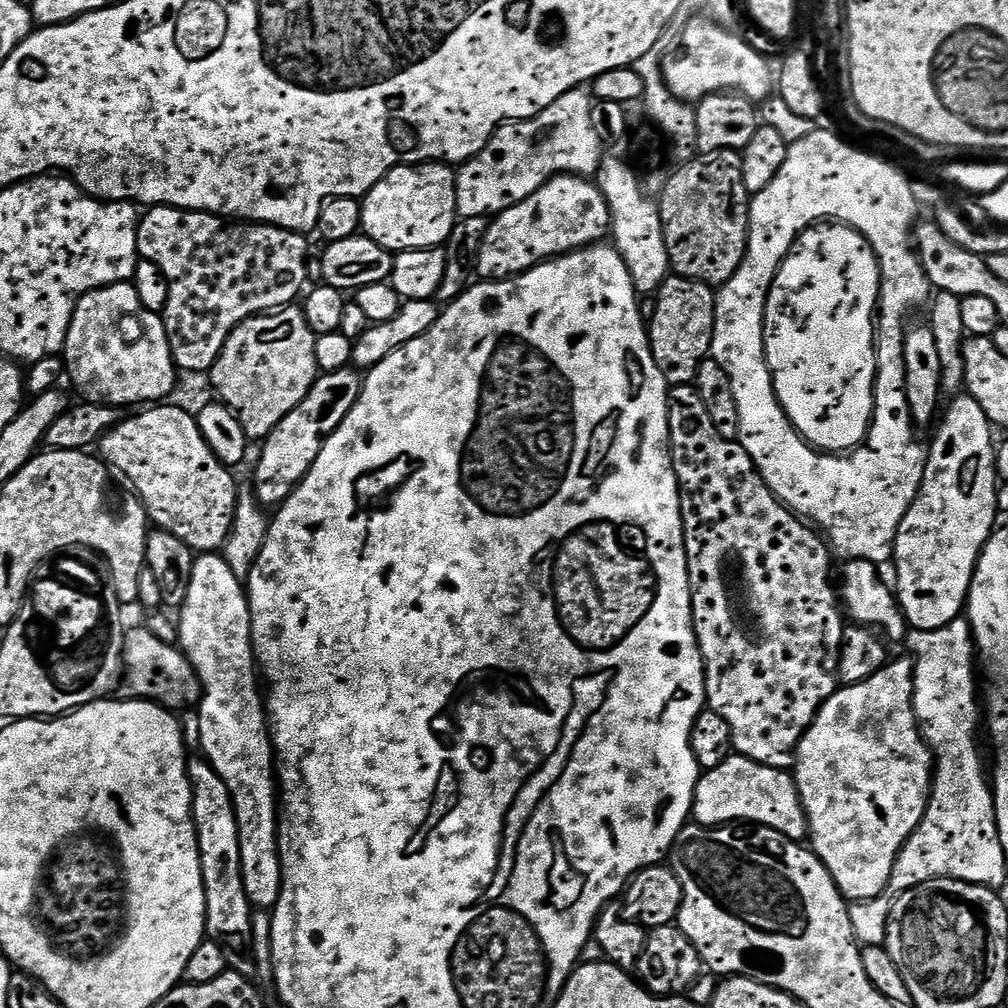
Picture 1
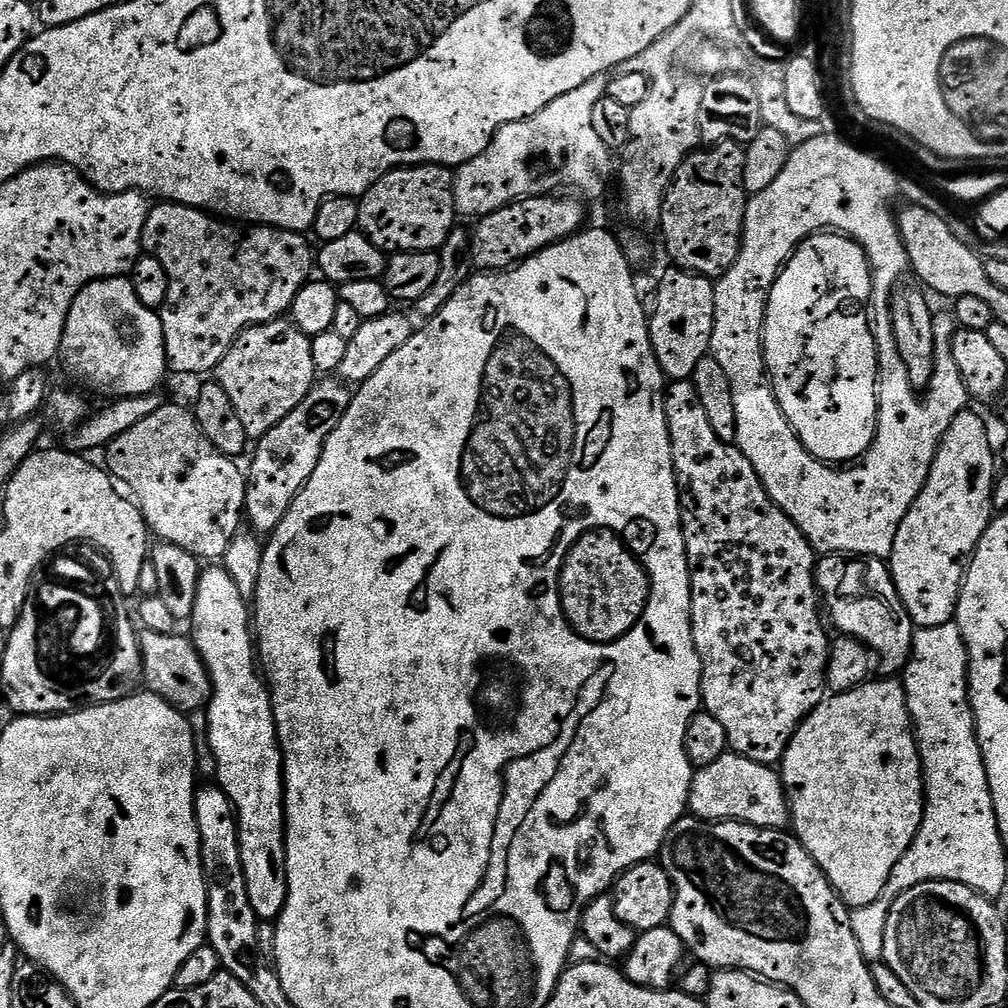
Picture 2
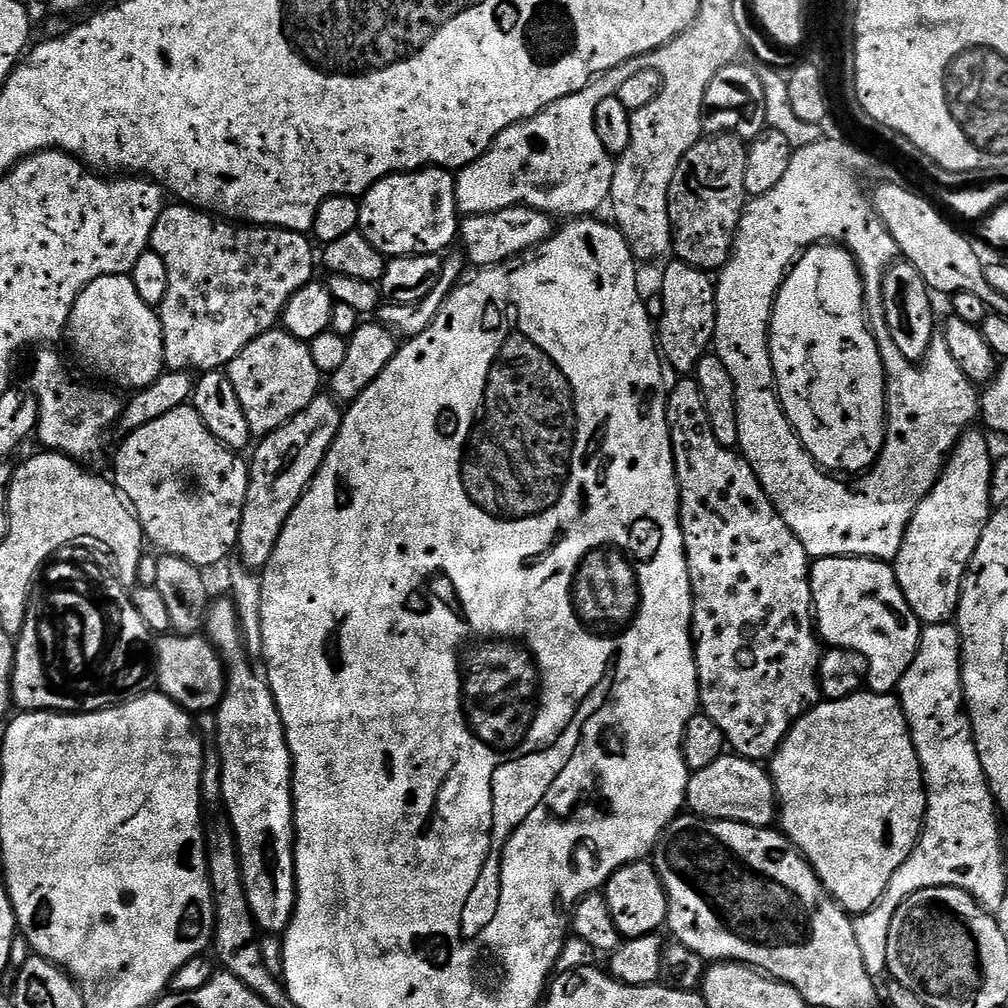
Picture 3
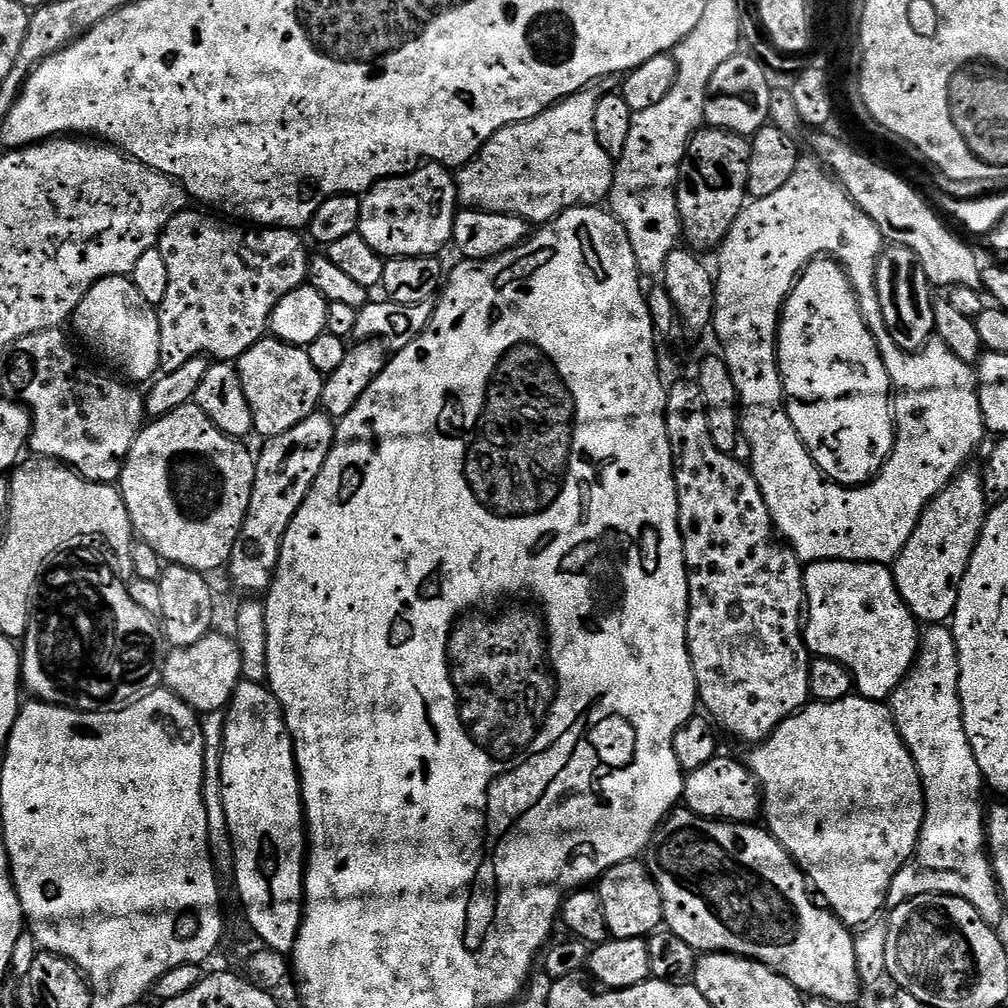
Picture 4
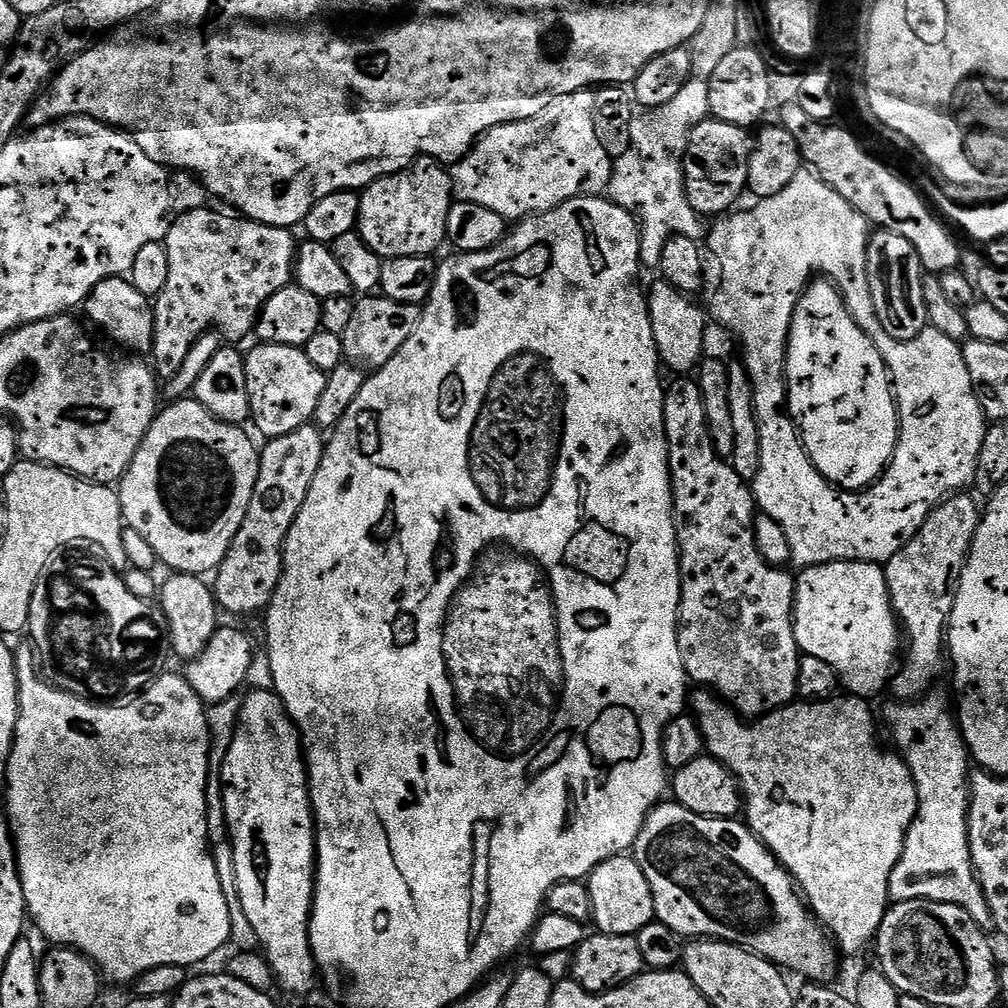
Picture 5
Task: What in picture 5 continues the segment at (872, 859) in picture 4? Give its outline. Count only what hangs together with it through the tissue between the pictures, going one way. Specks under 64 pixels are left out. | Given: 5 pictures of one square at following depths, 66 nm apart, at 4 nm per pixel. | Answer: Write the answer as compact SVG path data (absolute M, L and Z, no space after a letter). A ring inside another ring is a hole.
M700 690L697 692L700 693L697 696L695 693L691 697L690 708L700 722L707 755L726 765L736 775L736 779L740 781L742 812L745 817L748 815L746 817L748 827L780 859L781 866L792 875L792 879L798 885L809 909L830 933L841 953L860 952L867 944L869 947L870 942L875 941L876 933L879 932L884 916L888 913L890 907L888 894L890 874L902 858L906 834L912 823L916 821L916 811L920 805L916 783L908 768L908 763L904 761L904 757L895 751L892 751L893 753L887 752L886 749L879 748L876 745L876 724L872 721L871 710L868 709L871 708L869 701L861 700L859 696L844 694L839 698L819 702L793 702L785 708L777 708L775 712L770 712L767 716L759 717L755 722L745 722L735 708L729 706L723 699L718 698L715 691Z

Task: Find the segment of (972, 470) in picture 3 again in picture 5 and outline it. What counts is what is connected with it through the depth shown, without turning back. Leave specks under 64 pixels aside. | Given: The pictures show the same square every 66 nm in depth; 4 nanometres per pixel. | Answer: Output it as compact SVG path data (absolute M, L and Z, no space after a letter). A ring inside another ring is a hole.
M953 494L943 504L937 504L911 542L883 565L892 608L902 621L907 639L912 639L909 644L907 641L902 667L890 684L891 691L896 691L904 702L925 695L939 678L940 667L946 664L948 619L982 515L978 504L976 508L975 502L964 495L968 494Z

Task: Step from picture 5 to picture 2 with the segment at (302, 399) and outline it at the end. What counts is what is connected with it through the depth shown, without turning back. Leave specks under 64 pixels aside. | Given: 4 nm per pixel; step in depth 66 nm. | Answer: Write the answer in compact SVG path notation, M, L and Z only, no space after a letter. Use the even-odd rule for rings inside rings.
M288 318L271 320L268 324L247 328L234 342L234 346L230 346L226 358L222 358L214 376L222 390L226 390L226 398L234 402L234 411L237 412L248 439L252 442L259 442L270 430L274 430L274 426L278 426L278 422L282 422L282 418L286 418L286 414L290 414L290 410L294 410L294 406L298 406L298 402L306 398L306 394L318 380L311 339L305 332L298 330Z

